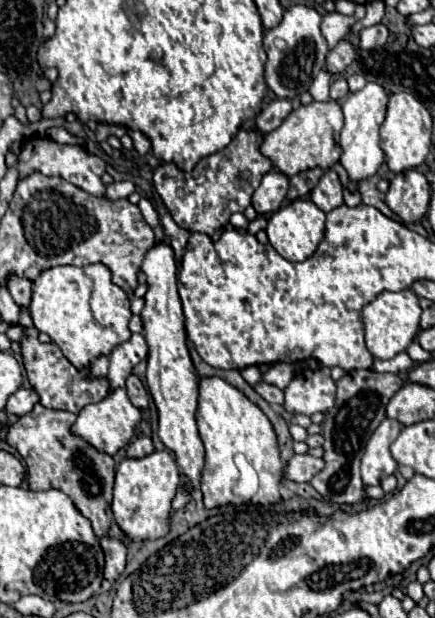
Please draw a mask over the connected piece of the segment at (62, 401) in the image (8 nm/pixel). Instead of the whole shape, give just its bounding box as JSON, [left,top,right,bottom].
[21,328,109,414]

